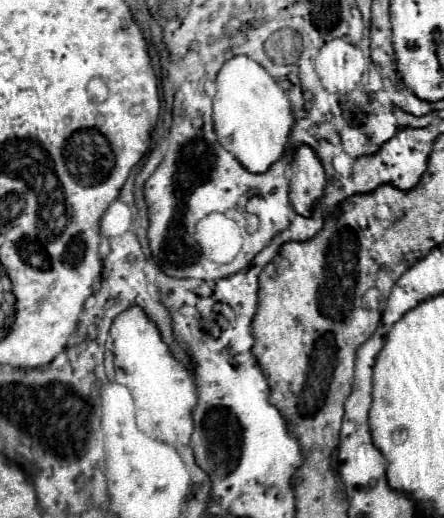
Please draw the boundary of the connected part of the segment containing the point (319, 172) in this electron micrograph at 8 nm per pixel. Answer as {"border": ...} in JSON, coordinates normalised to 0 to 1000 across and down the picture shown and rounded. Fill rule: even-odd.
{"border":[[[673,280],[655,311],[651,388],[669,411],[700,411],[700,396],[727,380],[736,342],[714,295],[696,280]]]}

